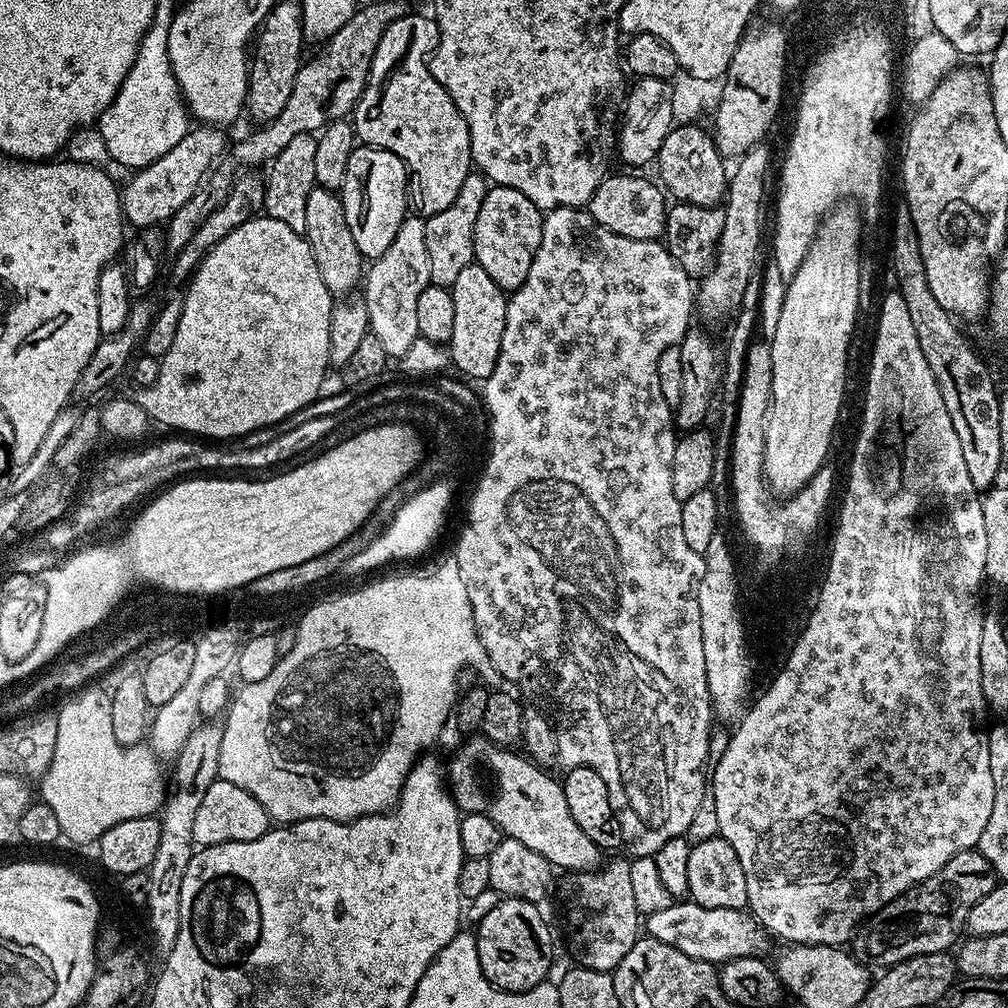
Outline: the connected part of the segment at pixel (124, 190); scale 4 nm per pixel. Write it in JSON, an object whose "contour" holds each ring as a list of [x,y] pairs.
{"contour":[[[205,123],[189,127],[188,133],[170,150],[166,150],[162,158],[149,160],[147,166],[129,175],[132,177],[120,188],[120,205],[124,211],[125,221],[131,227],[133,224],[133,229],[139,230],[167,222],[179,208],[190,202],[205,176],[225,155],[226,144],[224,148],[224,136],[220,132],[223,131],[219,127]]]}

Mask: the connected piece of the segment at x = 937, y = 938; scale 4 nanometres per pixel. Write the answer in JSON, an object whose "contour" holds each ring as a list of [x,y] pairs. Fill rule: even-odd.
{"contour":[[[967,850],[954,854],[930,878],[907,888],[856,929],[850,941],[852,957],[865,966],[877,964],[877,969],[884,970],[906,958],[948,952],[961,939],[960,931],[965,931],[970,910],[997,883],[997,874],[982,853]]]}

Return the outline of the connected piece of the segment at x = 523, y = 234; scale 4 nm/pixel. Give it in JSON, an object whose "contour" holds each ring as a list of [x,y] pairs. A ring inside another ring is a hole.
{"contour":[[[499,186],[489,187],[488,193],[482,198],[482,204],[478,206],[478,216],[474,218],[474,228],[472,234],[472,255],[475,263],[482,266],[482,270],[486,270],[486,274],[490,274],[490,278],[494,278],[494,282],[499,288],[505,290],[515,290],[521,288],[526,282],[526,274],[530,274],[530,262],[534,262],[534,254],[538,250],[538,246],[542,242],[542,226],[544,225],[545,213],[538,206],[534,206],[534,202],[530,202],[530,198],[526,198],[526,194],[522,194],[513,188],[502,188]]]}

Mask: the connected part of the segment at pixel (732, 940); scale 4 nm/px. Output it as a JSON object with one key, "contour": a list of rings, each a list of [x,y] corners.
{"contour":[[[673,902],[670,906],[666,906],[666,910],[650,914],[646,917],[646,932],[658,942],[666,942],[666,946],[674,946],[682,950],[682,954],[690,954],[690,958],[699,960],[705,960],[708,956],[724,956],[728,960],[743,956],[763,957],[764,951],[768,948],[768,940],[770,941],[770,933],[756,921],[751,911],[743,908],[707,908],[691,902]]]}

